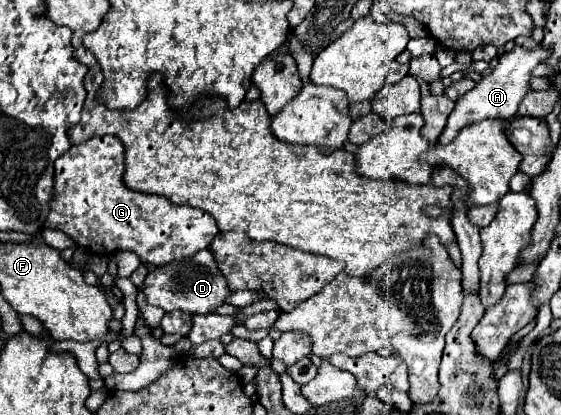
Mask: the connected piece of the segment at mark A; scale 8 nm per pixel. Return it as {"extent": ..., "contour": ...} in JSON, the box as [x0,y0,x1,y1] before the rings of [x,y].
{"extent":[437,46,545,144],"contour":[[[513,46],[511,50],[503,52],[499,56],[499,64],[493,68],[493,72],[489,76],[483,76],[481,82],[477,82],[467,94],[463,94],[457,102],[455,102],[455,110],[449,114],[447,126],[443,128],[437,144],[449,144],[461,128],[475,124],[479,120],[491,118],[491,120],[511,120],[517,114],[519,102],[523,100],[523,96],[529,92],[529,80],[531,80],[531,72],[537,64],[541,64],[541,60],[545,58],[545,50],[539,46],[535,50],[525,50],[521,46]]]}

